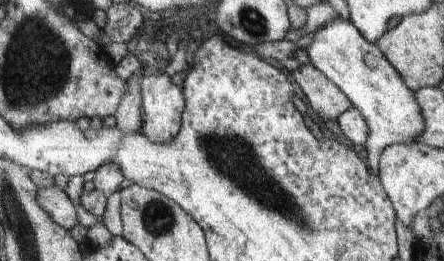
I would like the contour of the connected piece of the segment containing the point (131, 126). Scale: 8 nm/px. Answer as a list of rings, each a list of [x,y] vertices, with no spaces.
[[[143,65],[136,75],[126,81],[127,90],[113,114],[116,118],[115,127],[119,128],[123,135],[137,133],[143,123],[141,88],[139,85],[142,77],[144,77]]]

